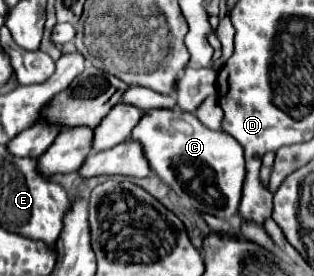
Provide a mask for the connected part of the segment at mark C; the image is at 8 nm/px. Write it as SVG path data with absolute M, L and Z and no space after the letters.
M148 109L138 125L132 129L130 141L140 143L142 153L166 185L170 185L180 199L194 209L214 213L218 219L230 219L240 205L242 183L246 175L242 145L224 131L212 131L200 123L194 113L180 109Z

